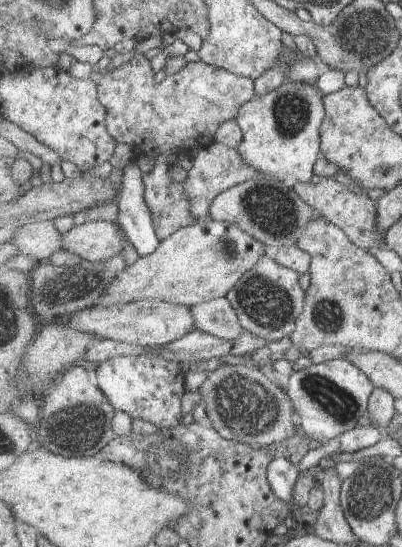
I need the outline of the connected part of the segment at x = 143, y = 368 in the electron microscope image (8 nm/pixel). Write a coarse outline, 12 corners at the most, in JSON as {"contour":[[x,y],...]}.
{"contour":[[115,354],[93,375],[117,411],[158,428],[183,421],[174,360]]}

